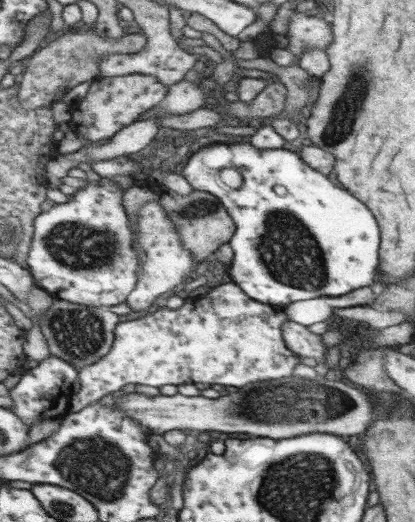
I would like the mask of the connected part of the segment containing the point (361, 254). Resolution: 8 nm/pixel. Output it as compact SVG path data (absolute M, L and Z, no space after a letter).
M249 141L237 144L208 144L201 147L186 160L187 163L184 169L182 169L182 173L193 184L194 190L202 190L215 194L219 198L219 202L231 211L231 215L236 220L238 230L230 242L234 247L236 255L235 261L228 270L228 275L232 278L233 282L239 283L252 298L260 302L275 305L276 307L282 307L284 305L287 307L289 304L301 300L312 300L323 296L344 296L355 290L360 290L364 286L374 286L376 284L378 268L380 268L380 246L382 246L382 230L380 230L378 218L350 190L340 188L338 184L334 184L334 180L330 176L310 166L304 160L302 154L297 154L296 152L292 152L292 150L284 148L258 148L254 146L254 143Z

